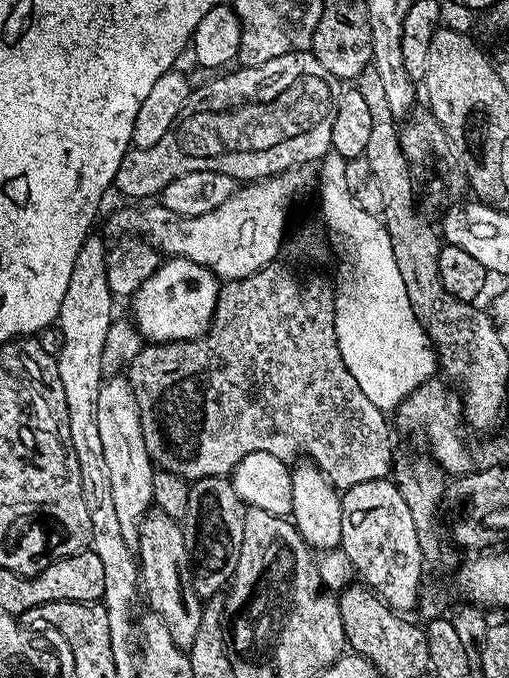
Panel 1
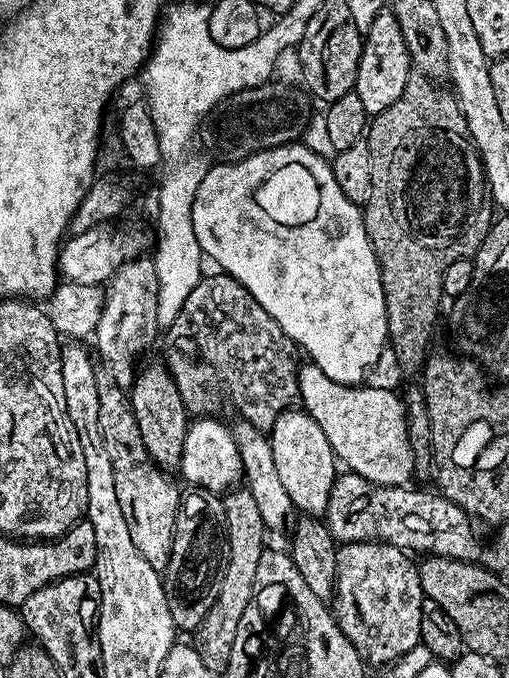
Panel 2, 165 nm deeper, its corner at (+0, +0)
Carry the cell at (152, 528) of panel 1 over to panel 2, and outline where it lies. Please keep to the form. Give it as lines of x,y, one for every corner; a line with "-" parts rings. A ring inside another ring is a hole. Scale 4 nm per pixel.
107,374
97,375
96,382
98,384
98,426
102,434
102,442
106,446
106,454
110,454
110,466
114,466
114,490
118,490
118,503
122,506
122,518
126,518
126,527
130,529
130,538
134,541
138,554
142,554
142,558
146,558
146,562
150,562
150,566
154,566
157,570
163,570
168,567
170,554
174,546
174,526
176,525
176,515
178,514
178,506
180,505
180,497
182,495
181,489
176,489
175,482
168,477
171,475
165,469
159,468
150,458
146,445
142,443
142,433
138,431
138,422
132,413
129,393

